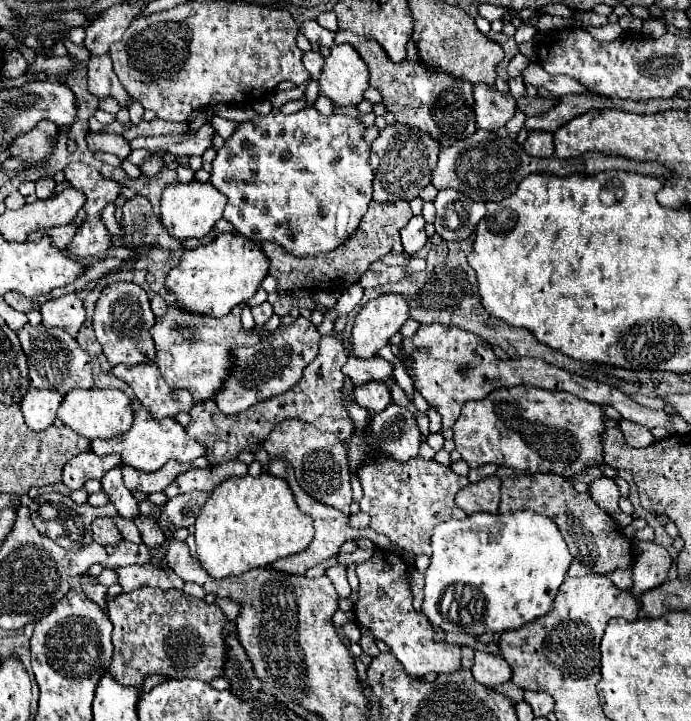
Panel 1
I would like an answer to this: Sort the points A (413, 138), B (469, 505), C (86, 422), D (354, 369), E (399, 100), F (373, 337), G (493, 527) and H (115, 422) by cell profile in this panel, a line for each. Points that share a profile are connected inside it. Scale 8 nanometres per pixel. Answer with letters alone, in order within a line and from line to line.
A
B
C H
D
E
F
G

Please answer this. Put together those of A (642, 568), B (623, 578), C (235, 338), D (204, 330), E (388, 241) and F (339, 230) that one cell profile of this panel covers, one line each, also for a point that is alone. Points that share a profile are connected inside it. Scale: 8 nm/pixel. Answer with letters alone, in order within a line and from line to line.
A
B
C D
E
F

